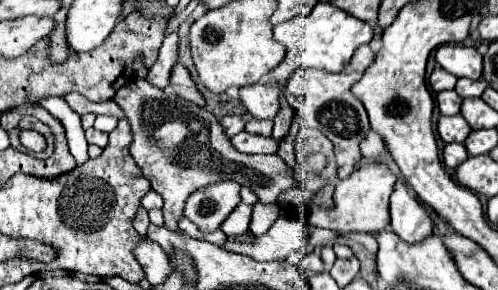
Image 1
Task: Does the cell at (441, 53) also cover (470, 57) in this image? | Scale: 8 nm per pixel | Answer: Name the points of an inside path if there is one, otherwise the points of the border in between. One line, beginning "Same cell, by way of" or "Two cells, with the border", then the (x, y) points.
Same cell, by way of (457, 64)

